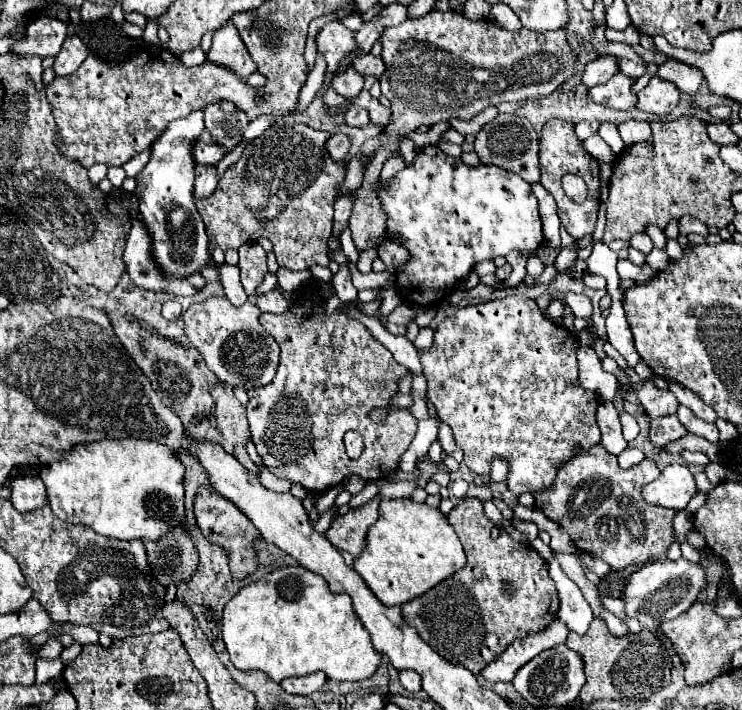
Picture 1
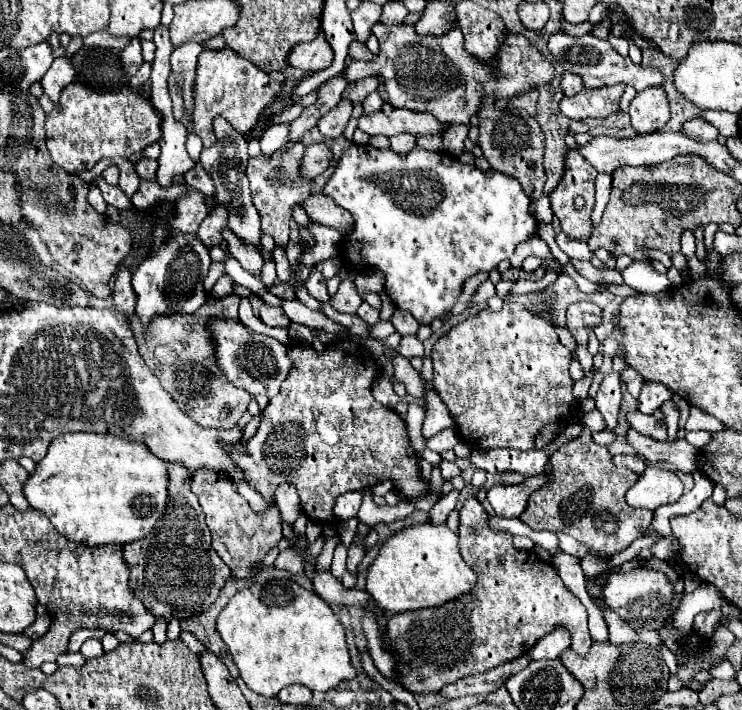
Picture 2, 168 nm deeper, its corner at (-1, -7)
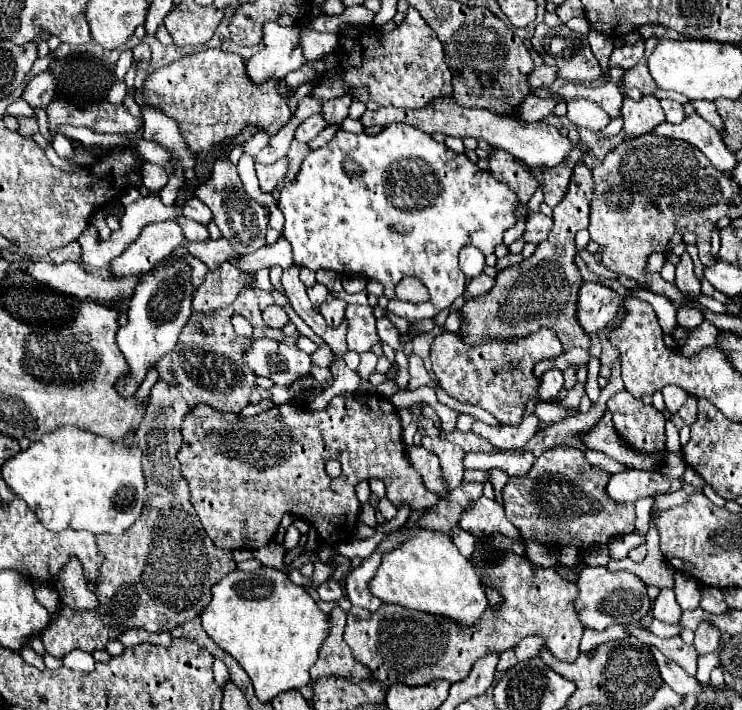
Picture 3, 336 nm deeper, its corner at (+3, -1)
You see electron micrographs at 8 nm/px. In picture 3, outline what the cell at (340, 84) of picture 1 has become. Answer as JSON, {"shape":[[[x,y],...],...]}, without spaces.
{"shape":[[[316,114],[316,116],[306,118],[306,120],[296,128],[294,138],[296,138],[298,142],[310,142],[310,140],[312,140],[320,130],[324,130],[324,128],[326,128],[326,122],[324,122],[322,114]]]}

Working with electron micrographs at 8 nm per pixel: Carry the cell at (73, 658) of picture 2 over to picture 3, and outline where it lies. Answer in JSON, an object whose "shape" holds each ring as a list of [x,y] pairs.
{"shape":[[[72,650],[70,654],[66,654],[62,658],[62,664],[70,670],[82,670],[82,672],[92,672],[94,670],[94,658],[92,654],[84,652],[84,650]]]}

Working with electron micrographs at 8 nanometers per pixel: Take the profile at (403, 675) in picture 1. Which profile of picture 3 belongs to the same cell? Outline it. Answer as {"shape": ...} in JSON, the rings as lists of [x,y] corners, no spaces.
{"shape":[[[378,548],[372,552],[370,558],[366,558],[358,568],[352,570],[352,574],[346,580],[346,592],[348,598],[352,600],[354,606],[362,606],[368,610],[376,610],[376,606],[380,606],[382,602],[370,592],[368,582],[374,578],[378,566],[382,562],[382,552],[378,552]]]}

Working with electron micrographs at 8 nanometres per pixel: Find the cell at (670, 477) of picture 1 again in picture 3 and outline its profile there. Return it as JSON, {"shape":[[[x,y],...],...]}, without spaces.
{"shape":[[[624,470],[612,474],[608,480],[608,496],[616,502],[636,502],[644,496],[656,496],[666,492],[676,492],[682,488],[682,480],[664,478],[652,470]]]}

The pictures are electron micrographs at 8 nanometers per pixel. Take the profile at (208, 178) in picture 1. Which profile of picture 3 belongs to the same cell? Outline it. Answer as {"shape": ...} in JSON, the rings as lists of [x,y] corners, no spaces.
{"shape":[[[154,222],[152,226],[144,228],[144,234],[120,254],[120,258],[114,258],[110,262],[110,274],[116,278],[144,274],[162,264],[162,260],[178,246],[184,246],[186,238],[182,234],[182,228],[172,222]]]}

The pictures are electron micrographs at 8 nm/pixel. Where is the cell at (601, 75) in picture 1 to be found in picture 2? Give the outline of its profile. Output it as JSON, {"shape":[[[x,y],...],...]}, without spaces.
{"shape":[[[564,74],[562,78],[562,90],[566,96],[574,96],[576,92],[582,92],[586,86],[584,86],[584,80],[580,80],[580,76],[576,74]]]}

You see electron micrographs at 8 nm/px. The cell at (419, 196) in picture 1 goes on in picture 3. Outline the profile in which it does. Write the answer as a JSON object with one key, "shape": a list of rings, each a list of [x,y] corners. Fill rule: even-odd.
{"shape":[[[398,122],[388,124],[376,136],[338,130],[326,146],[312,150],[304,158],[296,178],[284,182],[278,198],[278,208],[286,218],[282,236],[292,246],[294,264],[314,272],[334,270],[338,274],[362,274],[364,278],[380,282],[388,298],[388,310],[408,322],[434,318],[464,294],[466,276],[458,266],[458,252],[474,244],[484,256],[492,254],[502,242],[502,234],[516,222],[516,204],[516,194],[506,184],[496,182],[490,172],[472,164],[466,154],[456,154],[430,134]],[[404,276],[422,280],[430,292],[426,304],[410,304],[396,298],[394,288]]]}

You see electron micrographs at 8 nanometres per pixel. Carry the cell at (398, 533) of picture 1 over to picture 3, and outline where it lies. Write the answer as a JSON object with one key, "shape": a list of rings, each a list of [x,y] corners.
{"shape":[[[422,530],[392,552],[386,552],[376,576],[370,580],[370,590],[382,602],[428,614],[432,612],[454,620],[458,626],[476,624],[488,608],[486,594],[472,562],[458,552],[448,534],[432,530]]]}

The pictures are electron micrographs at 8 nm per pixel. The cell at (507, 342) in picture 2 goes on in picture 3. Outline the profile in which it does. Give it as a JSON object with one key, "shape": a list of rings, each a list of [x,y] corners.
{"shape":[[[548,328],[538,330],[526,338],[506,342],[490,340],[480,346],[468,346],[458,334],[442,332],[432,344],[432,370],[438,378],[440,388],[462,404],[472,404],[494,414],[502,424],[516,426],[522,422],[524,406],[534,400],[540,380],[532,368],[540,360],[552,360],[562,356],[562,344],[556,334]]]}

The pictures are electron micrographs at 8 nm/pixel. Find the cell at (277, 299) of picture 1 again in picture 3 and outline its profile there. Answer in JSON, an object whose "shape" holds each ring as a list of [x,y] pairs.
{"shape":[[[276,304],[268,306],[268,308],[262,312],[262,316],[264,316],[266,326],[270,326],[270,328],[284,328],[284,326],[290,322],[288,314],[286,314],[280,306],[276,306]]]}

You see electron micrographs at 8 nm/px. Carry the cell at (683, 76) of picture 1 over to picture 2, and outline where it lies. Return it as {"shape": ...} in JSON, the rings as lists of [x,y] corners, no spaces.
{"shape":[[[554,34],[548,42],[550,52],[556,56],[556,60],[566,68],[566,72],[574,72],[584,78],[584,84],[588,88],[600,88],[600,86],[616,86],[616,84],[630,84],[636,88],[636,92],[642,92],[650,86],[662,86],[664,74],[656,66],[644,66],[634,64],[628,56],[620,56],[608,40],[596,38],[592,34],[586,36],[570,36],[570,34]]]}

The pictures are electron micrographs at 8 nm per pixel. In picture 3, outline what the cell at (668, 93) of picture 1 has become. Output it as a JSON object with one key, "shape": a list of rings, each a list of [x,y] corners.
{"shape":[[[644,96],[640,102],[626,98],[622,106],[622,116],[624,116],[622,132],[626,136],[642,136],[646,132],[652,132],[654,126],[666,120],[660,102],[654,96]]]}

